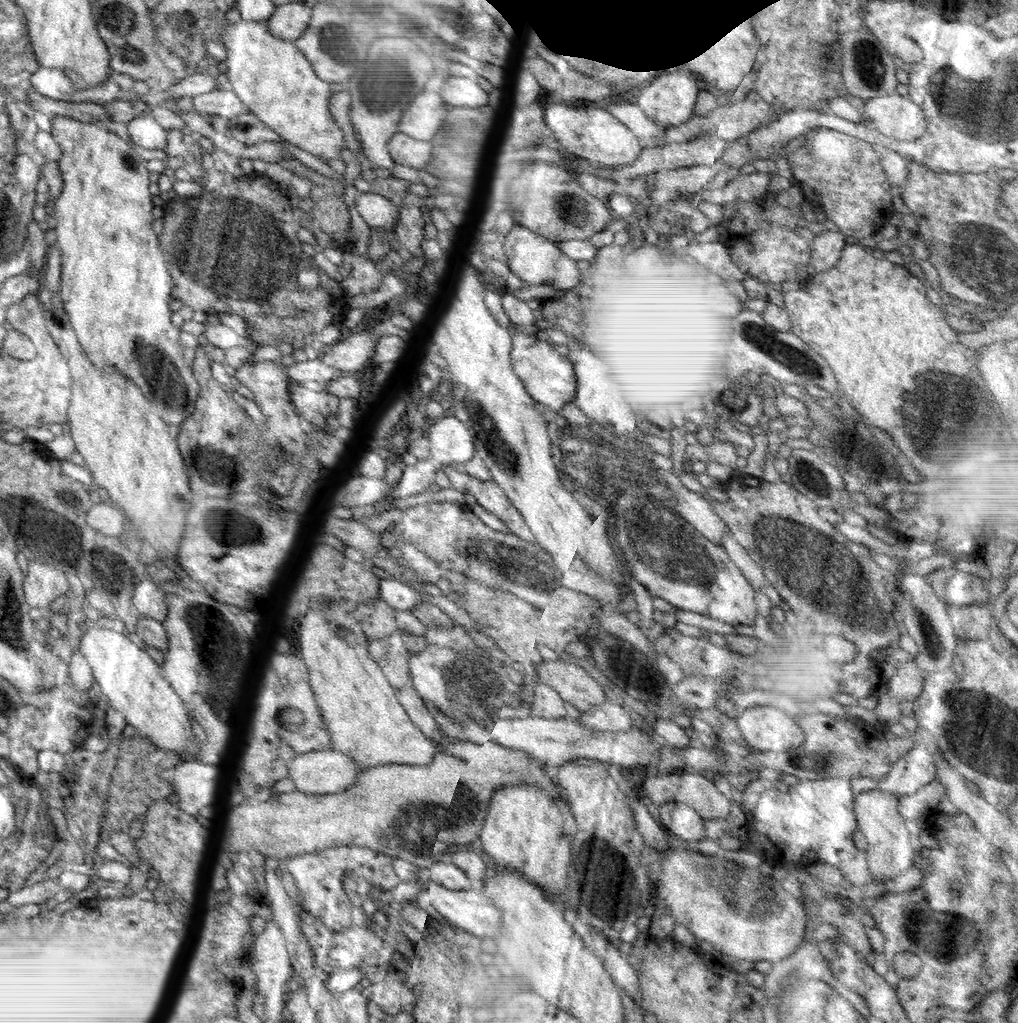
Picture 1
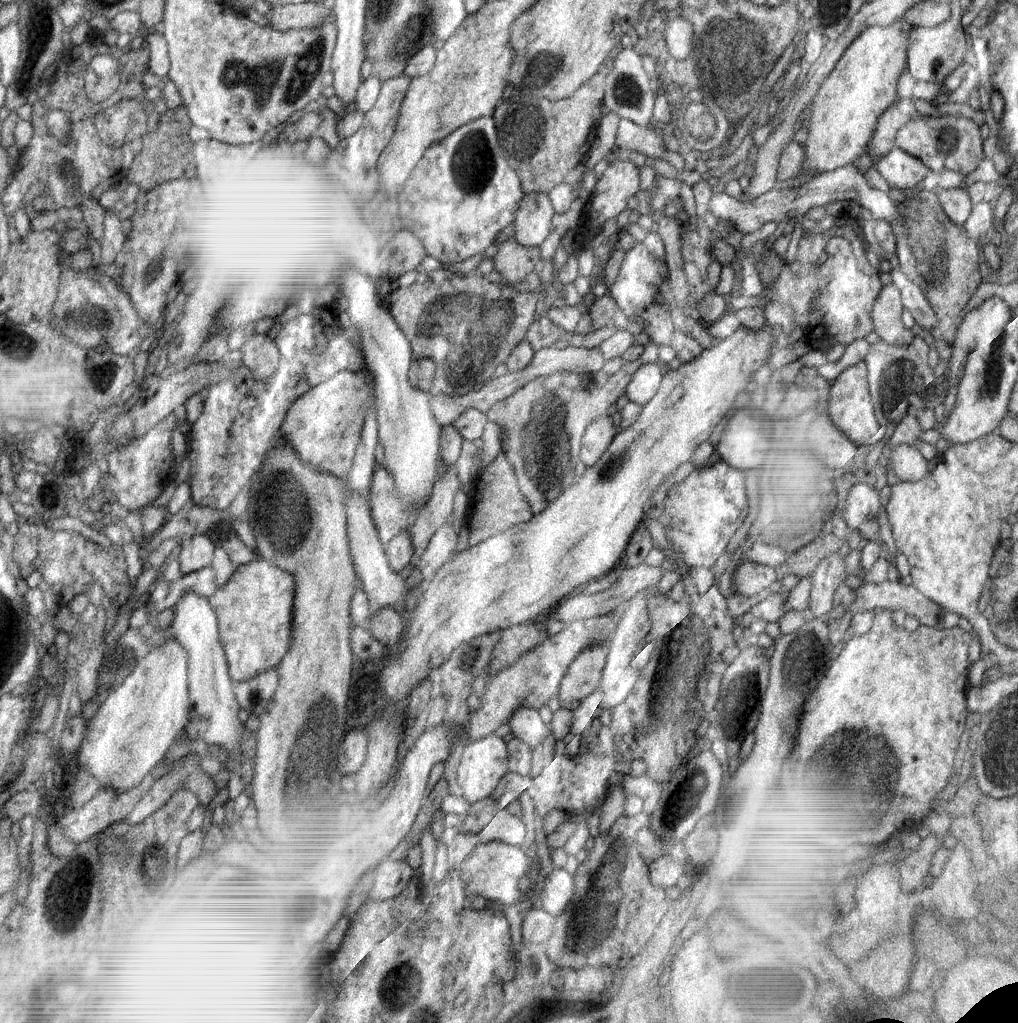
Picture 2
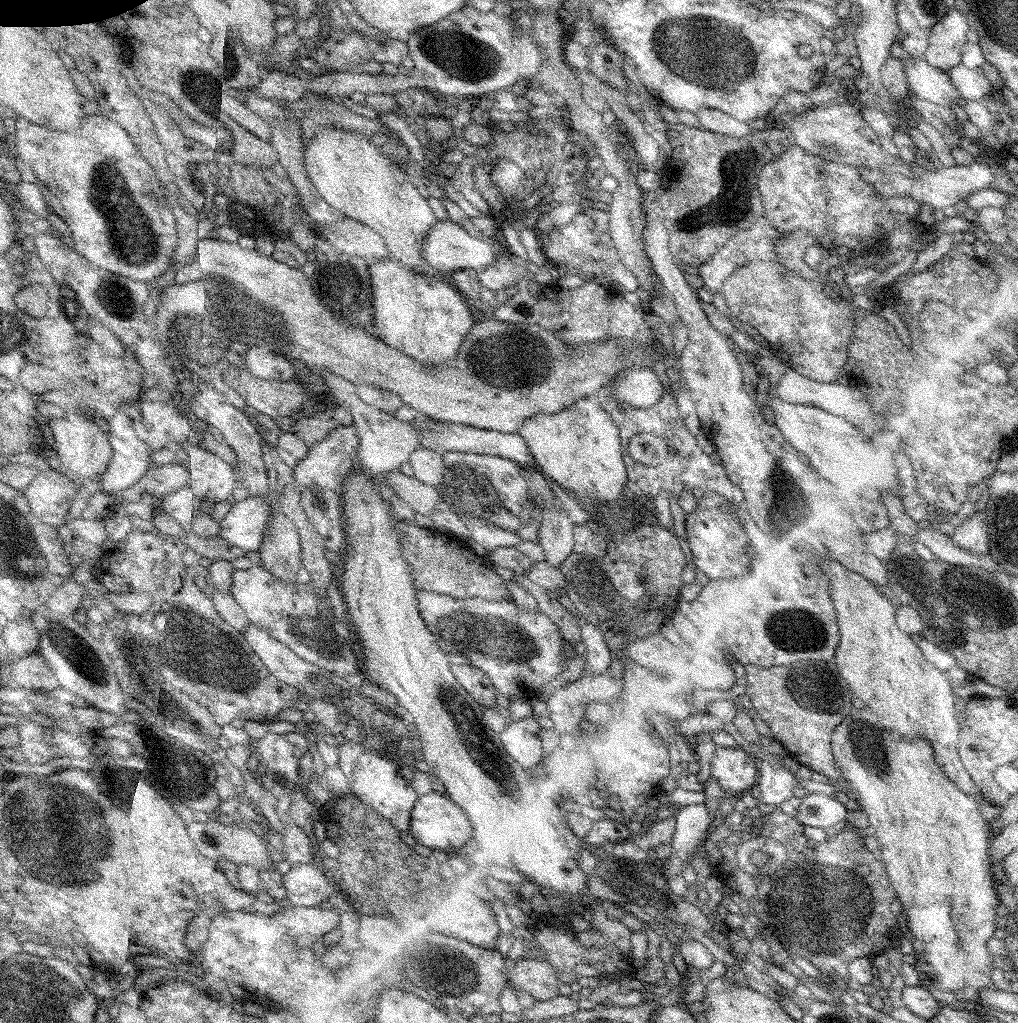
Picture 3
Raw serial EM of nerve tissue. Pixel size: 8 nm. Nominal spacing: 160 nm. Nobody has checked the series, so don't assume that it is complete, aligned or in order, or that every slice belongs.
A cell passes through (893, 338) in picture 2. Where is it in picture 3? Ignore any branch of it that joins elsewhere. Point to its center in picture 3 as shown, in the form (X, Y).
(539, 977)

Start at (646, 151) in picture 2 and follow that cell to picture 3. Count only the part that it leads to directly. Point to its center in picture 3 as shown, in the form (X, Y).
(776, 783)

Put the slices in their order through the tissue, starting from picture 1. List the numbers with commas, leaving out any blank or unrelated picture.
1, 3, 2

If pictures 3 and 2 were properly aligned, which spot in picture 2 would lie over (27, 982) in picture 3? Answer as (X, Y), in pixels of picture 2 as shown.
(1003, 758)

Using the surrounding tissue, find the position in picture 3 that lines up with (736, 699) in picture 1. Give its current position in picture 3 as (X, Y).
(244, 495)

